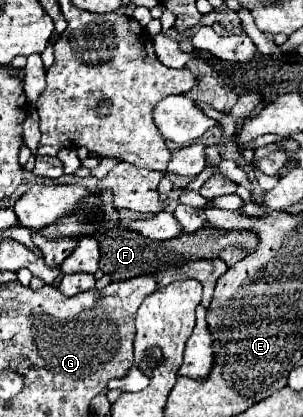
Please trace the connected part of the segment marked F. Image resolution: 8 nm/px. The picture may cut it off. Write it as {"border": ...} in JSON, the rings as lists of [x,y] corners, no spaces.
{"border":[[[211,226],[201,228],[195,234],[181,232],[179,236],[163,242],[149,240],[137,232],[123,228],[113,228],[103,234],[93,234],[93,238],[97,238],[97,242],[101,244],[101,270],[111,276],[111,282],[129,280],[143,274],[155,274],[161,270],[171,270],[199,258],[217,258],[221,248],[227,246],[241,246],[247,250],[247,254],[250,254],[255,251],[259,243],[258,236],[253,230],[217,230]]]}

